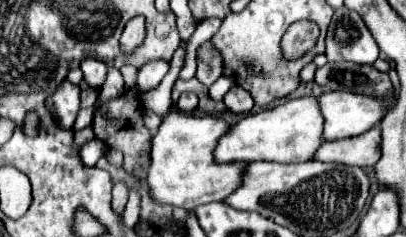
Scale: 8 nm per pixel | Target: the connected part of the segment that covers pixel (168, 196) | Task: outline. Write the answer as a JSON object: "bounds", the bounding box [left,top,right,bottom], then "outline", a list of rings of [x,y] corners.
{"bounds":[147,111,247,209],"outline":[[[179,111],[167,113],[157,135],[153,137],[151,167],[147,175],[147,187],[151,197],[159,203],[167,203],[173,207],[195,209],[211,201],[223,201],[235,189],[239,189],[247,163],[217,163],[213,157],[217,141],[229,131],[229,127],[231,125],[227,121],[211,115],[195,117]]]}

